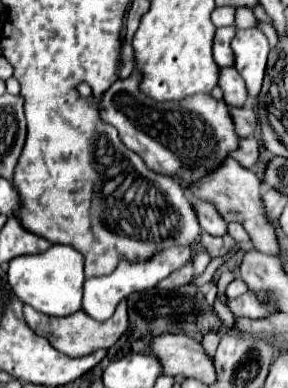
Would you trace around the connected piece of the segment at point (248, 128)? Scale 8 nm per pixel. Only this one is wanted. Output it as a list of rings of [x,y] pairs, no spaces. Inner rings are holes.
[[[232,108],[232,118],[240,138],[248,138],[250,134],[254,134],[258,126],[258,116],[252,108]]]

